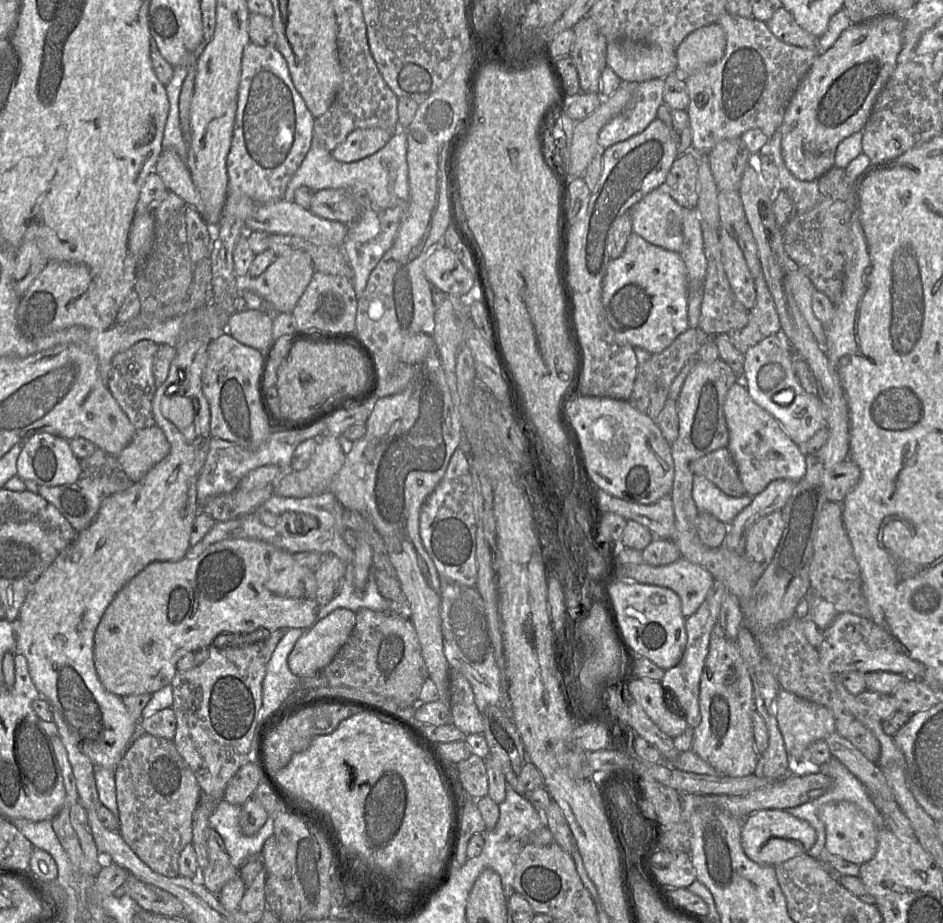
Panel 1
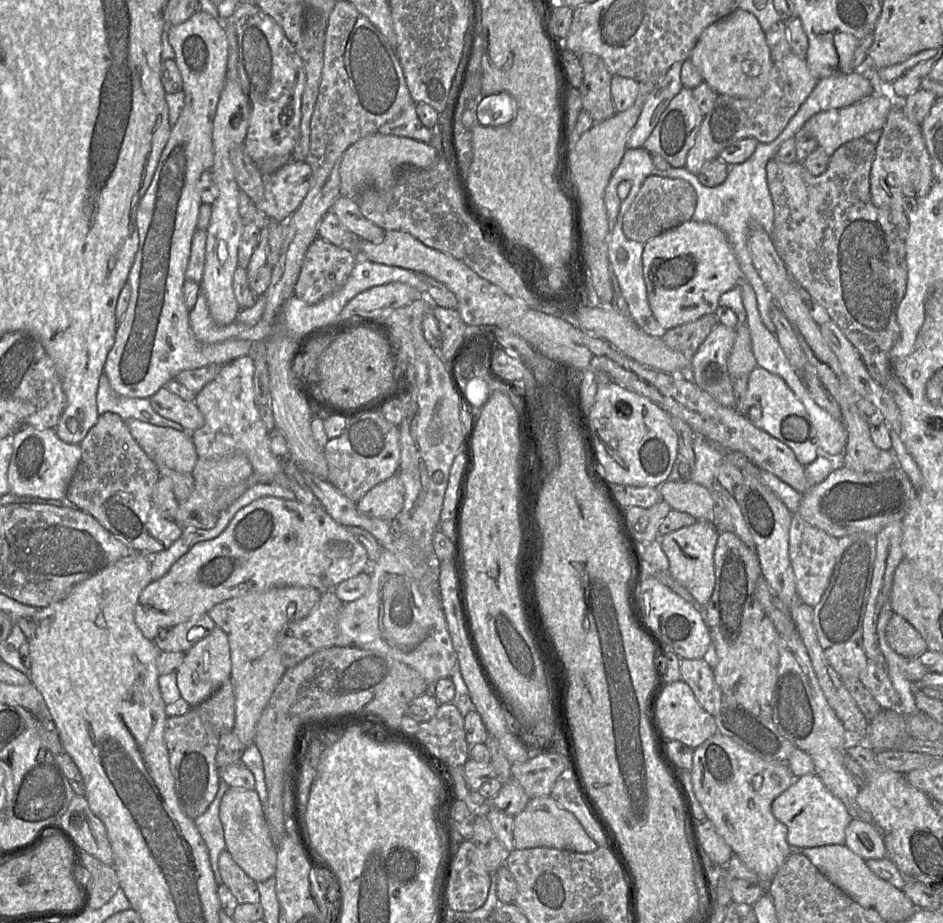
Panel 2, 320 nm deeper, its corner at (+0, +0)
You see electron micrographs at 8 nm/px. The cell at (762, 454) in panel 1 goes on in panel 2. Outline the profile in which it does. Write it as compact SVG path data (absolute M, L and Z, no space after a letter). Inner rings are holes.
M756 366L749 374L743 410L740 412L754 426L791 448L802 465L809 465L821 454L815 427L803 403L780 376Z

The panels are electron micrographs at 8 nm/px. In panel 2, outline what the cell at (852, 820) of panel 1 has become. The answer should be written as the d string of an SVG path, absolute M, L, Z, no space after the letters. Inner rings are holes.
M854 817L846 828L845 846L864 860L884 859L885 843L879 829L870 822Z

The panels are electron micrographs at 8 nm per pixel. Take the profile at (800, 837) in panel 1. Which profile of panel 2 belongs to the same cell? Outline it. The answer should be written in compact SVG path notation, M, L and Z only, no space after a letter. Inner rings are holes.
M815 773L798 777L794 784L775 798L771 811L787 827L786 840L792 850L832 844L845 845L846 828L854 818L845 804L825 787Z

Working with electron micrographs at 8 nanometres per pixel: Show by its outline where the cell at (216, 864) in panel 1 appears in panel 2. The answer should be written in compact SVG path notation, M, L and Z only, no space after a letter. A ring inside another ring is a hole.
M227 849L220 853L218 866L223 883L230 889L238 904L260 902L256 882L234 861Z

